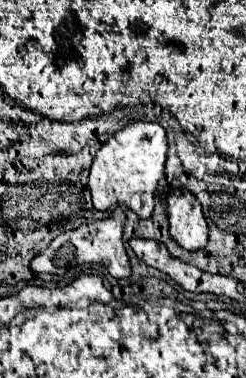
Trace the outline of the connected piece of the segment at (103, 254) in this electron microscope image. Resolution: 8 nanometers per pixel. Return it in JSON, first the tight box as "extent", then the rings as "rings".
{"extent":[30,209,130,279],"rings":[[[114,209],[106,219],[94,221],[88,225],[82,225],[78,229],[66,231],[58,235],[44,251],[40,251],[32,261],[30,261],[30,271],[34,273],[52,273],[52,275],[64,275],[64,267],[72,265],[82,265],[82,263],[98,263],[108,269],[108,273],[116,279],[126,279],[130,277],[130,261],[124,249],[122,241],[122,229],[124,229],[126,215],[122,209]]]}

